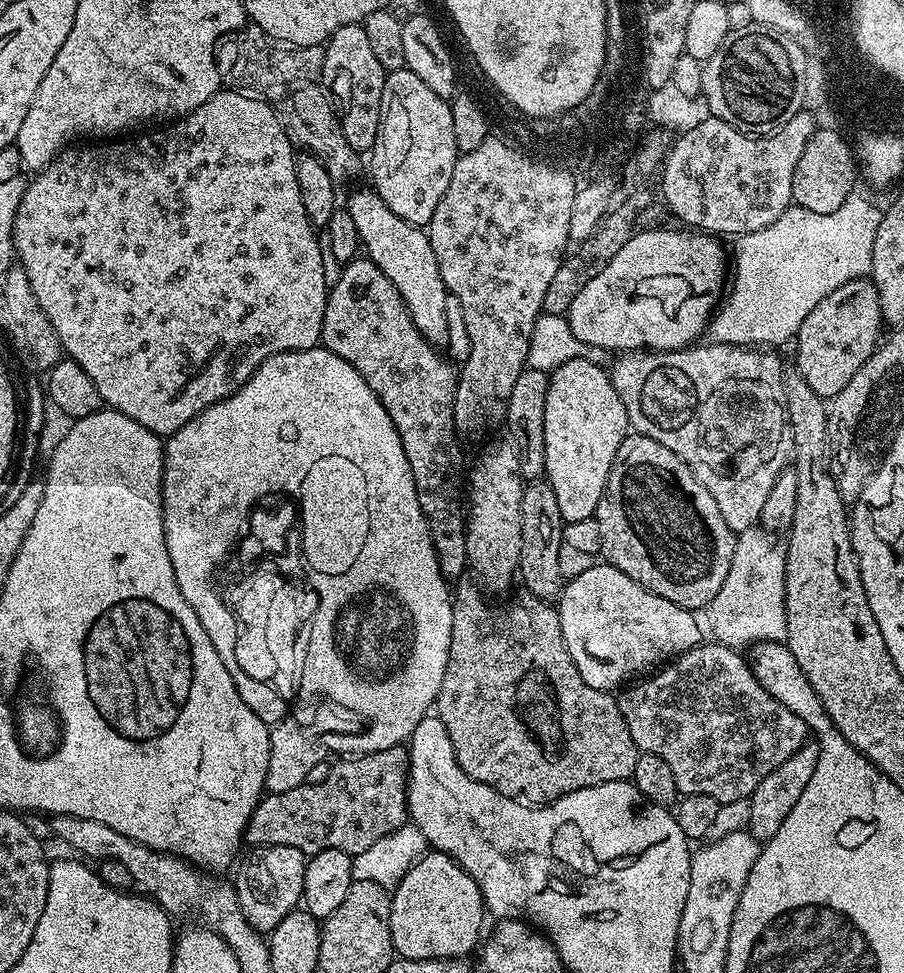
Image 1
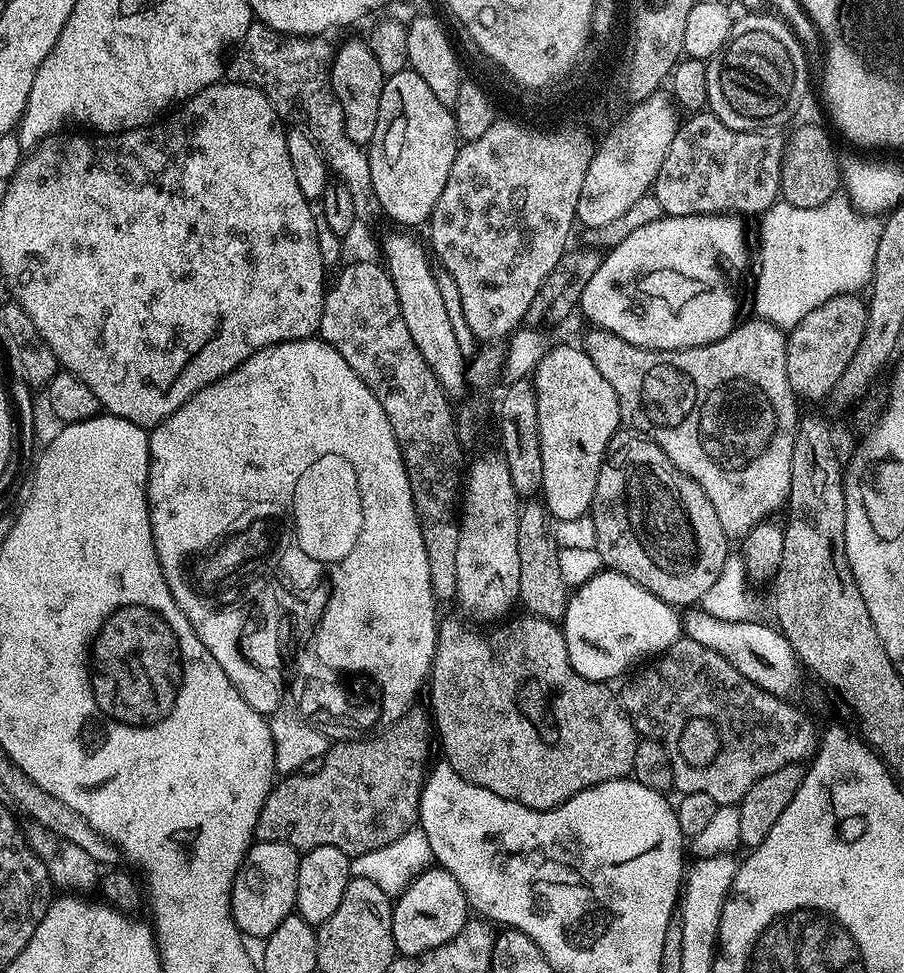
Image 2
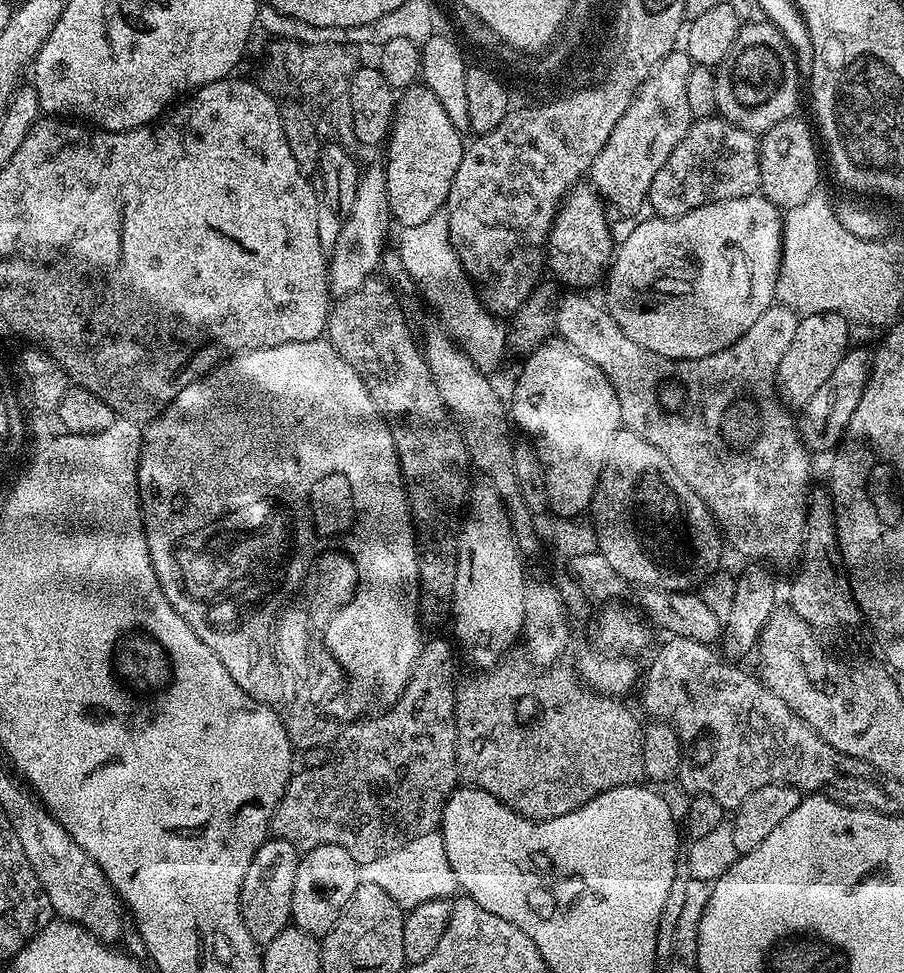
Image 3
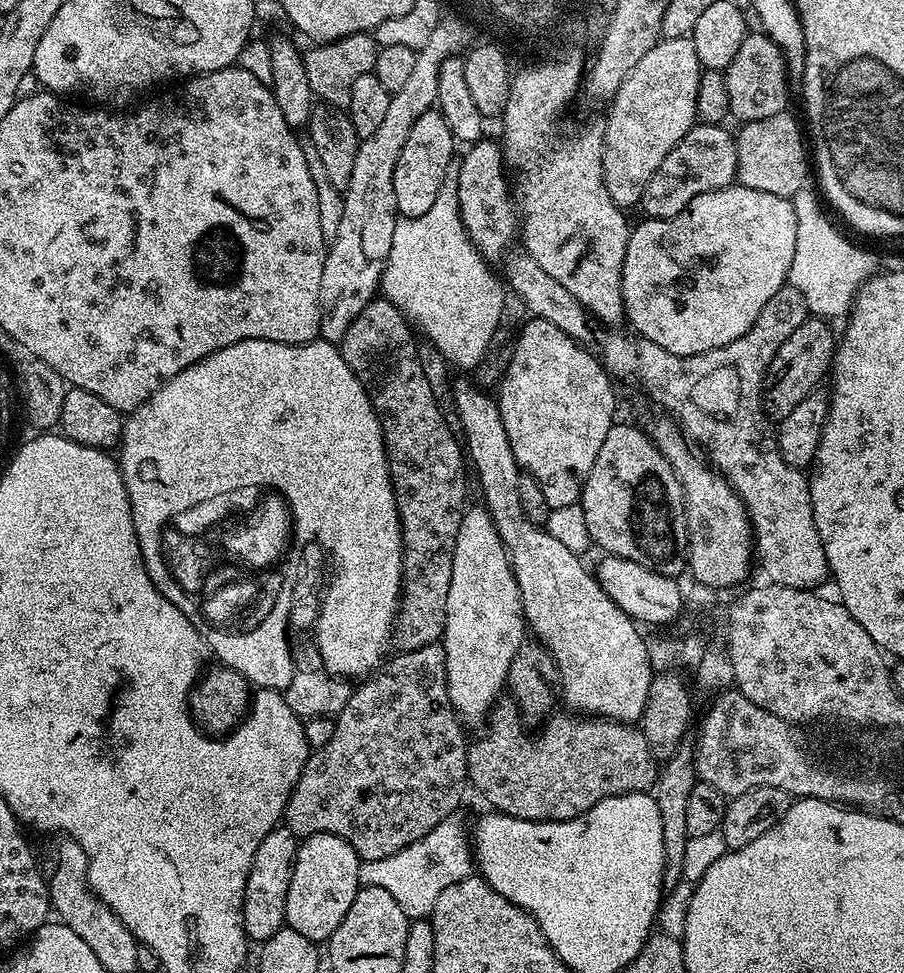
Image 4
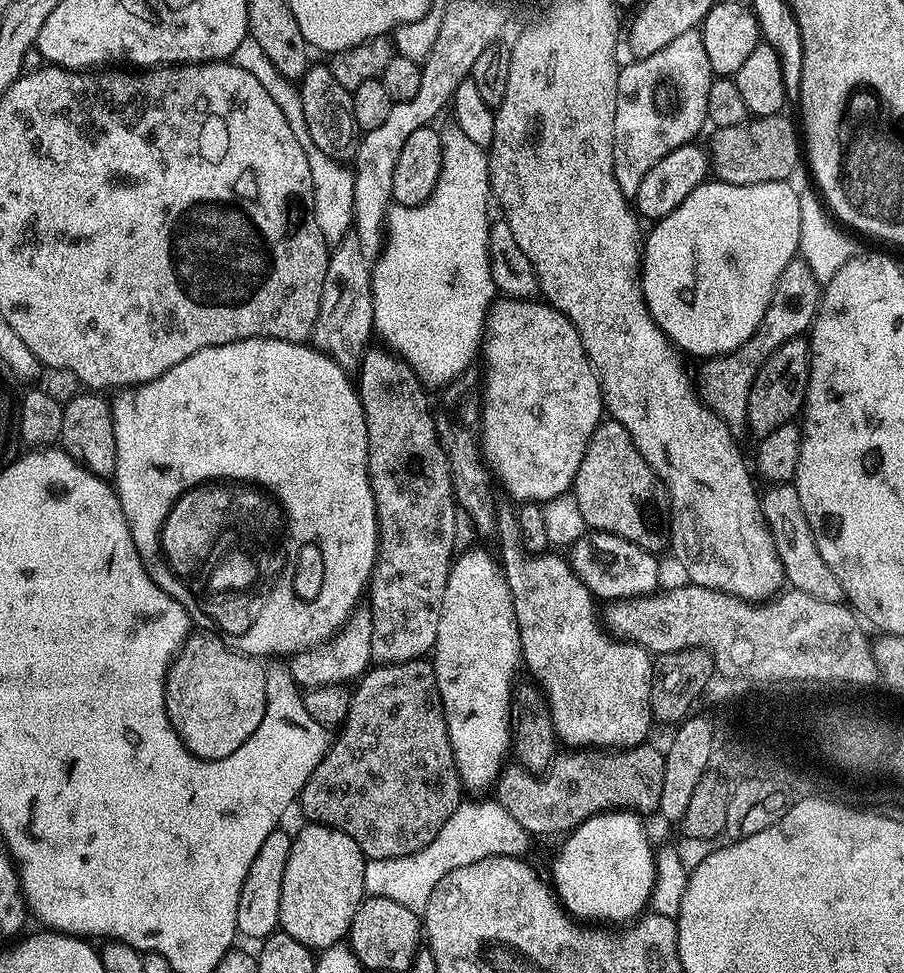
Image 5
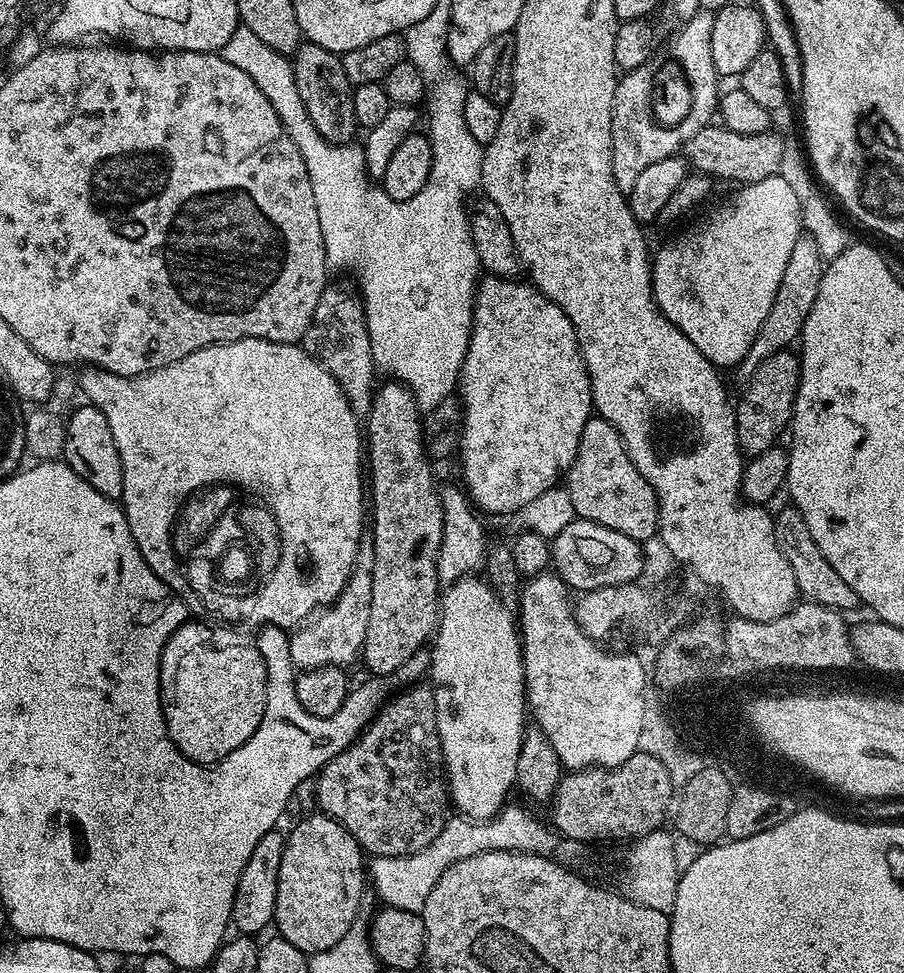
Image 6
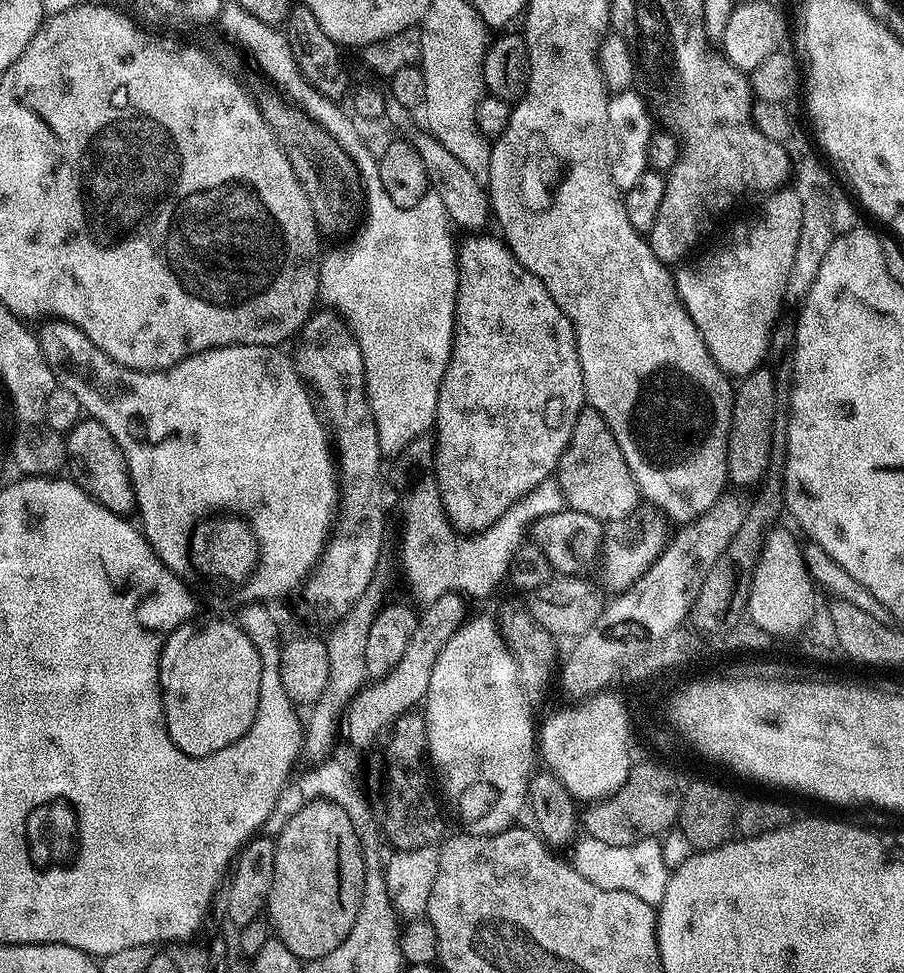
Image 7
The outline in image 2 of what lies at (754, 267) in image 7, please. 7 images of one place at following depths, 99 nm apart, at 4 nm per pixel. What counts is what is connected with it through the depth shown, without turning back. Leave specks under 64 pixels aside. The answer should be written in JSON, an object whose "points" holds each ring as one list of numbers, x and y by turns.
{"points":[[717,214,714,216,666,216,660,220,648,220,637,226,633,232,628,232,601,259,598,270,594,270,594,278,586,282,586,290,582,290,579,311,591,325,602,328,610,334,618,334,626,342,639,348,647,348,650,352,677,352,683,348,701,348,707,344,726,338,738,323,736,311,740,308,740,287,744,284,744,271,748,268,748,236,744,233,745,221,736,214]]}

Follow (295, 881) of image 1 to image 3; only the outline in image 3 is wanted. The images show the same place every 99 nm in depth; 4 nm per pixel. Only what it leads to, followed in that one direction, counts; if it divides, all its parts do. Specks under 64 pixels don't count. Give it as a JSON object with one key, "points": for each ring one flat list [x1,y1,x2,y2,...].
{"points":[[269,838,254,854,250,866,246,870,246,878,242,878,240,891,240,913,242,922,246,922,246,930,250,930,250,938,254,938,257,945,269,944,284,928,289,927,292,919,292,899,294,898,294,874,298,874,298,862,301,853,290,842]]}

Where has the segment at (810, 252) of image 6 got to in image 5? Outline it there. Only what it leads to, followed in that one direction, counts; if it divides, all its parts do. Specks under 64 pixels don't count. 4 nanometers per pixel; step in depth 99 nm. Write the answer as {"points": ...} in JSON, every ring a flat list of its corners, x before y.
{"points":[[801,258,792,260,786,266,786,270,782,270,782,275,779,276,778,282,774,286,770,306,766,306,766,314,762,314,762,322,758,322,758,330,754,330,754,334,750,334,750,338,746,338,746,342,742,342,742,346,738,346,733,352,705,359,701,363,704,365,700,368,700,380,698,376,698,395,704,401,704,405,716,415,725,427,738,430,747,425,750,386,754,382,758,370,766,362,766,358,770,358,770,354,774,354,774,350,778,350,778,346,782,346,782,342,795,336,804,336,811,329,812,322,816,318,816,311,820,309,821,295,821,281,816,279,807,262]]}

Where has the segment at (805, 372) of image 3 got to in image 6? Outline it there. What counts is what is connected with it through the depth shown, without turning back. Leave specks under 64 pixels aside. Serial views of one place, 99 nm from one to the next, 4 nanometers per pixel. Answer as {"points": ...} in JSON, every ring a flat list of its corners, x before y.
{"points":[[785,350,770,354,747,377,748,385,734,404,736,433,741,449,749,457,777,447,780,435,785,435,792,422,792,408,796,405,796,391,800,385,800,357,795,351]]}

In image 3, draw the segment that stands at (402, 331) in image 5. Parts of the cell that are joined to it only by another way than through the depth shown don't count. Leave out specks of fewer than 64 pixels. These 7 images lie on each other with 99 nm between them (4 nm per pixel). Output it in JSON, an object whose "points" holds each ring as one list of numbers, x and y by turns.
{"points":[[447,215,431,216,426,218,426,222,422,222,422,226,410,226,399,234,398,251,402,266,406,266,410,278,414,278,427,307,429,304,440,311,439,323,444,331,451,332,460,349,468,355,470,362,474,362,474,366,478,366,478,370,495,373,495,368,504,360,504,352,506,356,506,328,478,302,476,289,472,287,472,282,448,237]]}

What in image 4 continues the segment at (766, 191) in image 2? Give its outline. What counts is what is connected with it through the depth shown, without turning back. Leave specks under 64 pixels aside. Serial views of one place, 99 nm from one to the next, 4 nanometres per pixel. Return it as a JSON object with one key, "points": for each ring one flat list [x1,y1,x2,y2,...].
{"points":[[724,124,692,125,692,128,666,154,662,166,654,170,650,182,646,182,646,190,642,194,639,207,644,208,643,215,653,220,669,220,674,214,682,214,698,194,706,194,710,190,727,188,736,180,736,167,738,166,738,154,736,153,736,137,730,131,727,132]]}

